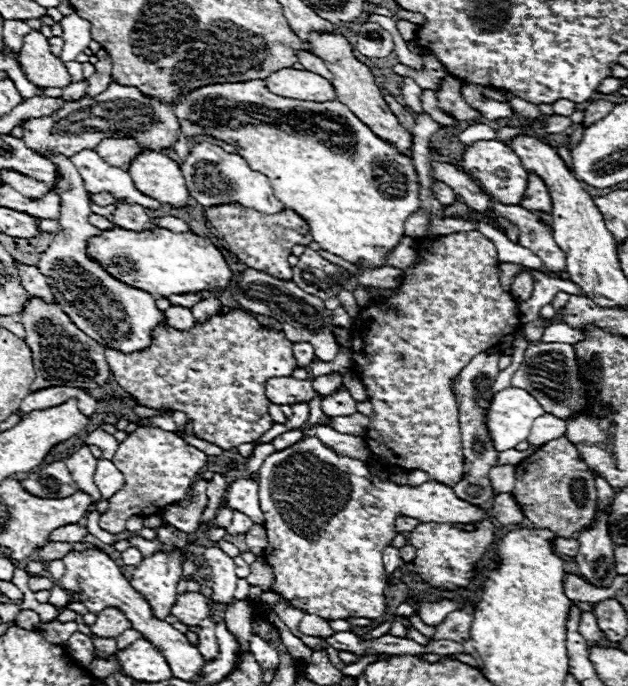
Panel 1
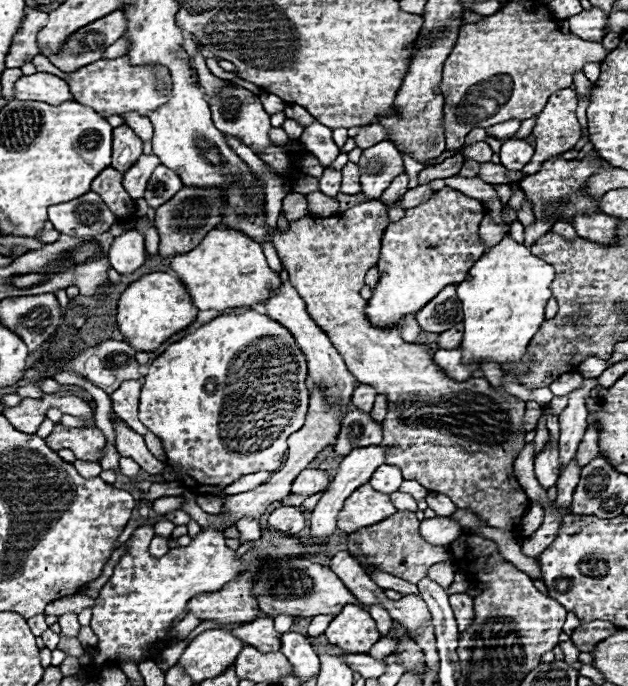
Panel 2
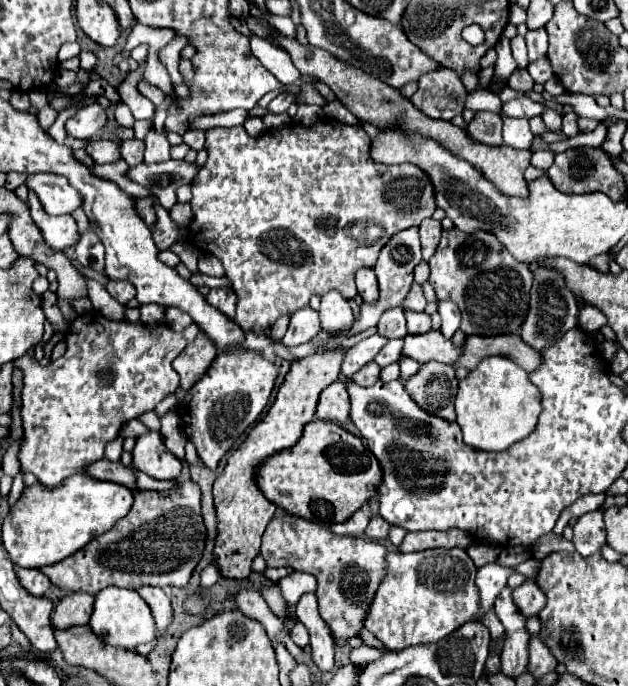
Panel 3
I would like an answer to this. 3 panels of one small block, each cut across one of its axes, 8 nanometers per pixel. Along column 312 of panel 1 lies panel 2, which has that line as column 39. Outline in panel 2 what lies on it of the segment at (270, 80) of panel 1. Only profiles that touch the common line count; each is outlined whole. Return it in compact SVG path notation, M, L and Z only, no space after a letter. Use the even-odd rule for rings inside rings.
M44 72L22 76L16 82L14 92L16 92L14 94L16 100L36 100L36 102L46 102L50 106L58 106L64 104L66 100L74 100L68 90L68 84L62 78Z

